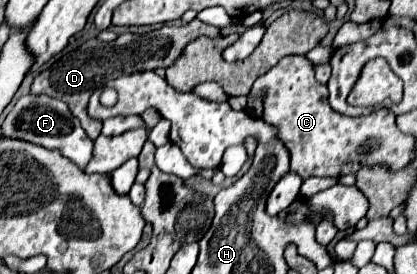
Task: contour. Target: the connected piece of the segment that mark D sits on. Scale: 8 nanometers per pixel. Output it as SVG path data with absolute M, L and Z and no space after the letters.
M191 21L187 25L163 25L157 31L145 33L145 35L133 35L133 33L123 33L119 35L117 41L113 43L103 43L99 39L87 39L81 47L77 47L71 53L65 53L65 57L57 59L51 67L41 71L33 83L31 83L31 93L35 95L49 95L55 99L61 99L69 105L73 115L81 121L81 127L89 135L89 139L97 139L101 133L101 121L93 119L87 115L87 103L93 91L101 89L109 79L115 79L119 75L131 75L139 71L149 71L149 69L165 69L169 67L181 49L201 37L219 37L219 29L213 25L205 25L203 21Z

